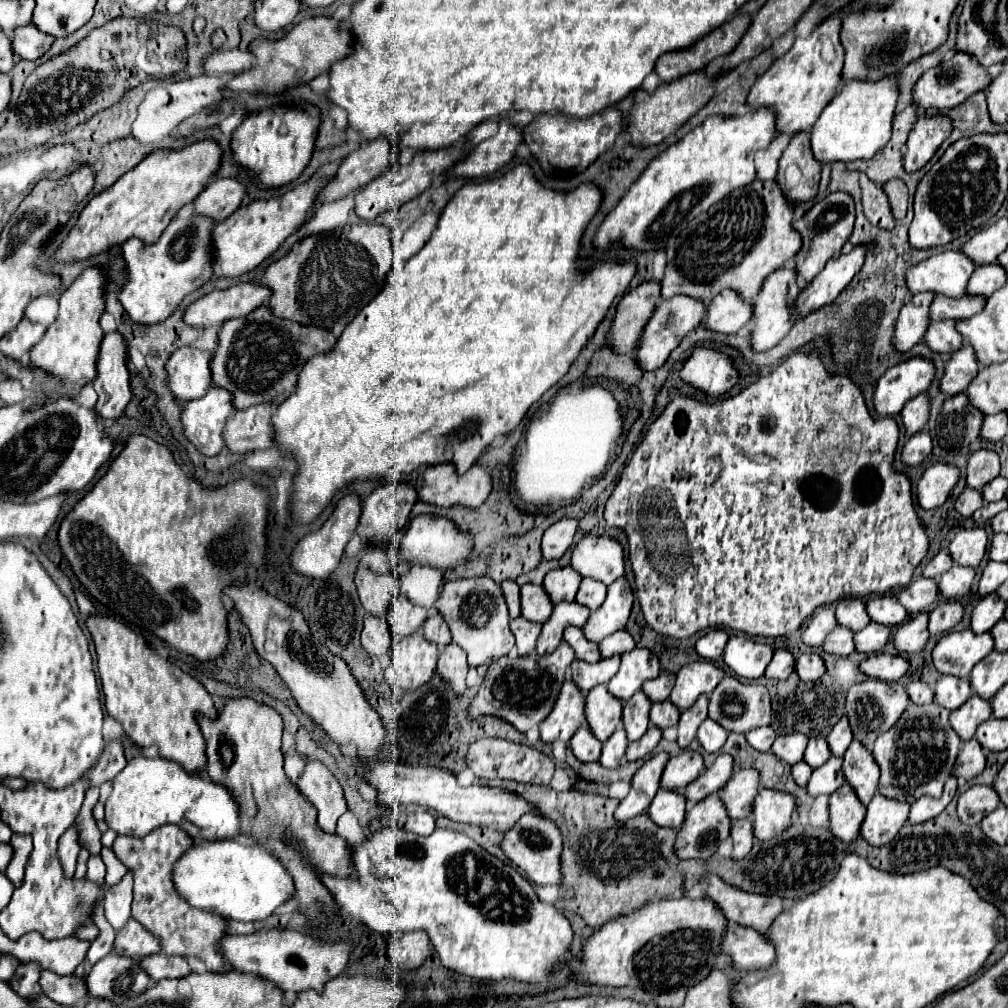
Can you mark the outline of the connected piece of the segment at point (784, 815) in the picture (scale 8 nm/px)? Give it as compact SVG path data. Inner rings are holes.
M760 790L756 800L752 802L752 830L758 840L770 840L772 836L780 836L784 828L790 826L790 816L796 808L796 800L788 796L786 792L772 792L772 790Z

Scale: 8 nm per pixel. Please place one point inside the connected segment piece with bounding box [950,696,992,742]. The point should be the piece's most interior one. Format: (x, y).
(967, 718)

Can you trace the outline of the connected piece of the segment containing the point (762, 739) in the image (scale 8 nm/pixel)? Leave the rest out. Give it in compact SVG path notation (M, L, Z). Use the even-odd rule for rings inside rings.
M770 726L768 728L754 728L752 732L746 732L746 742L750 744L750 748L754 748L758 752L770 752L774 738L776 738L776 734Z

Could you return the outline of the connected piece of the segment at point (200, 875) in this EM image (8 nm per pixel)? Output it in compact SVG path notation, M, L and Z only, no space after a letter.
M242 840L194 842L172 866L172 882L190 908L220 914L228 920L254 922L268 918L282 902L292 898L294 884L286 868L266 848L242 844Z

